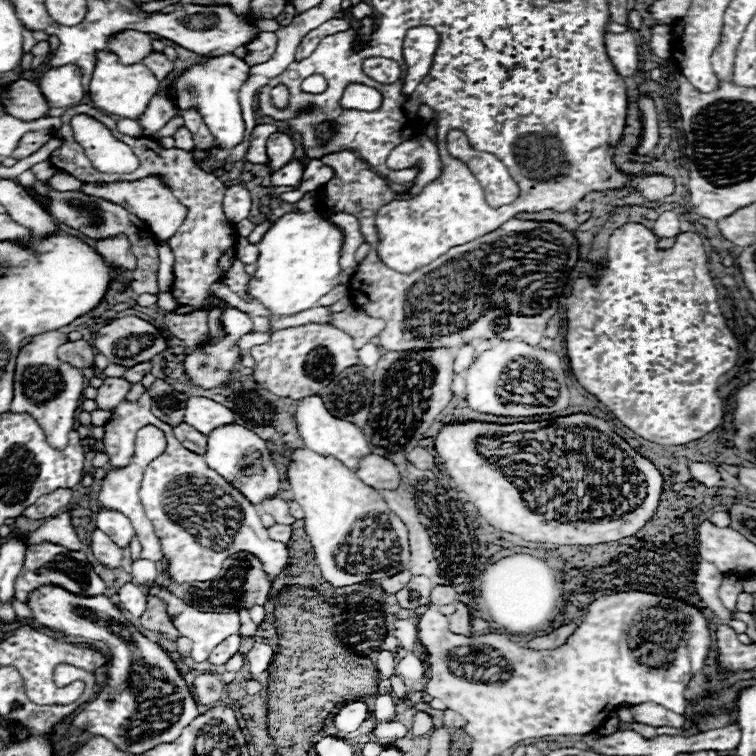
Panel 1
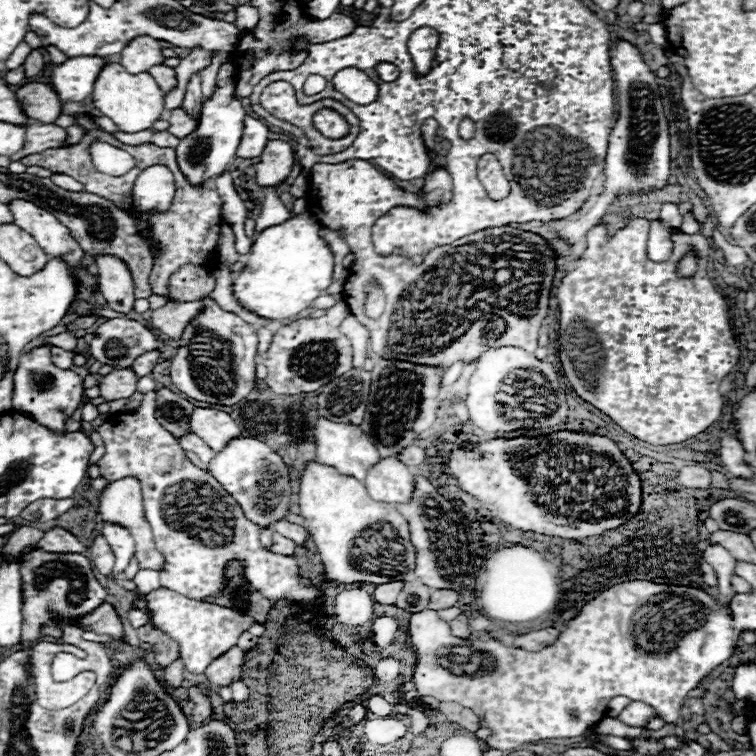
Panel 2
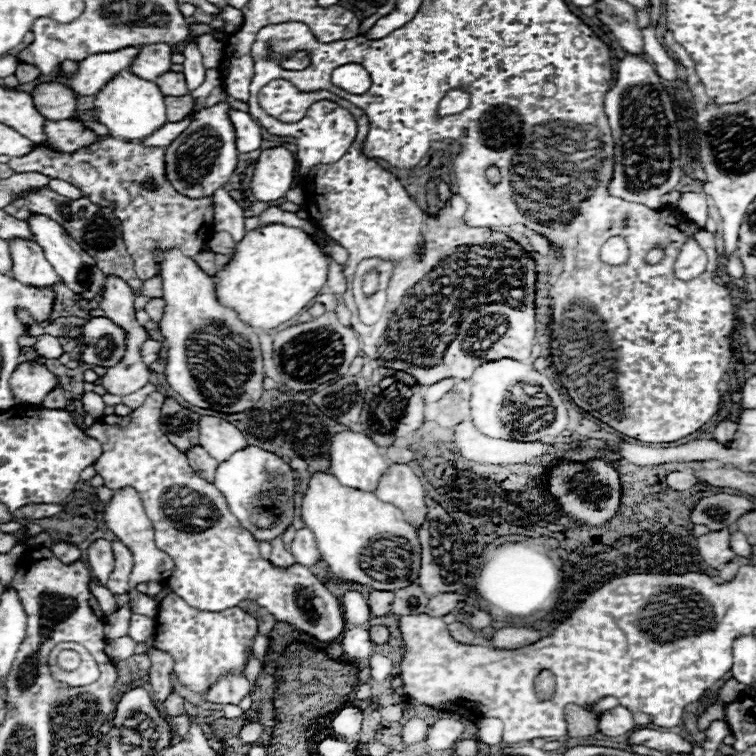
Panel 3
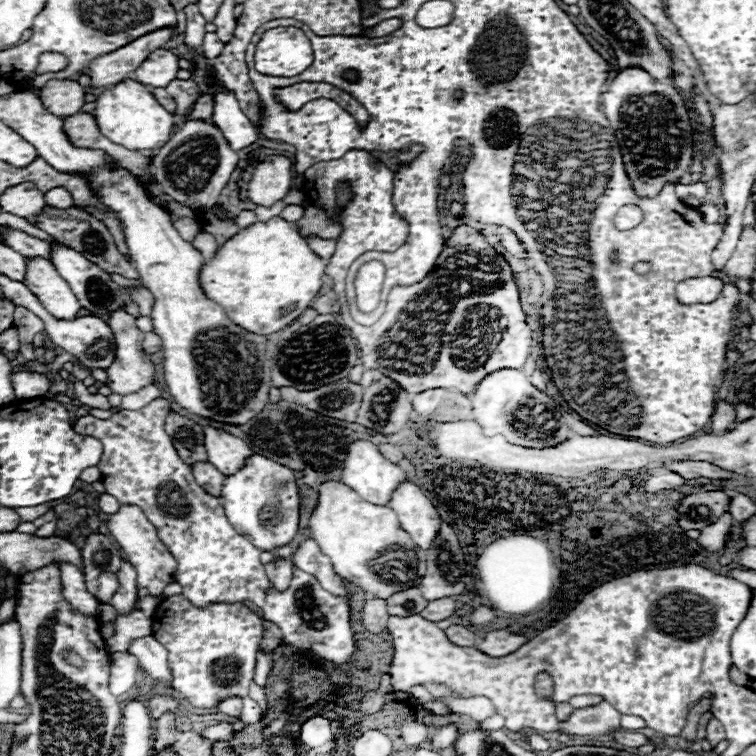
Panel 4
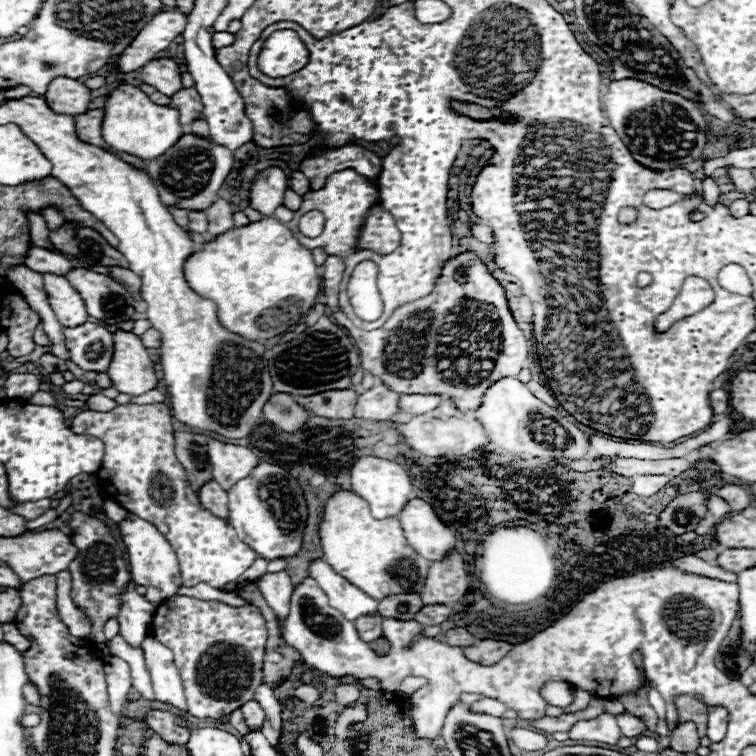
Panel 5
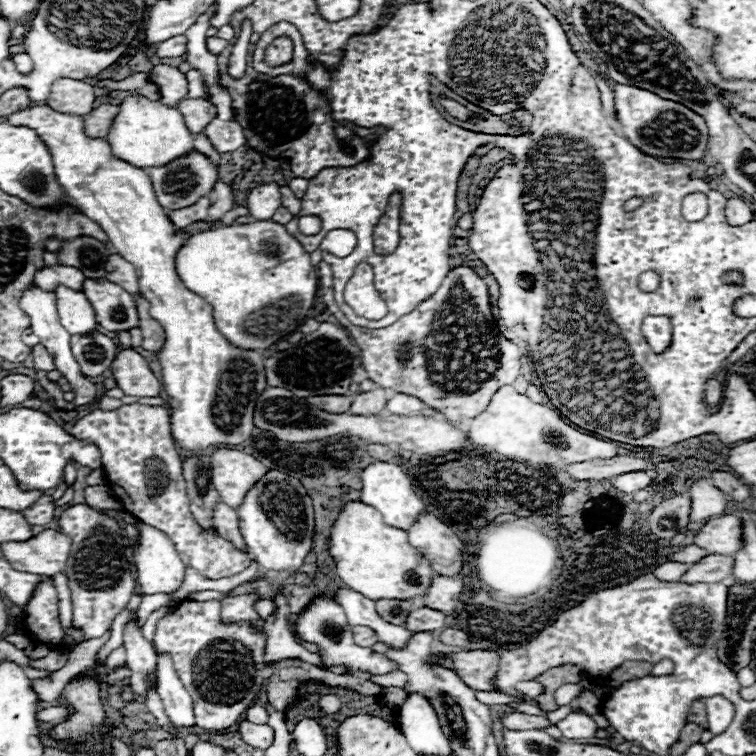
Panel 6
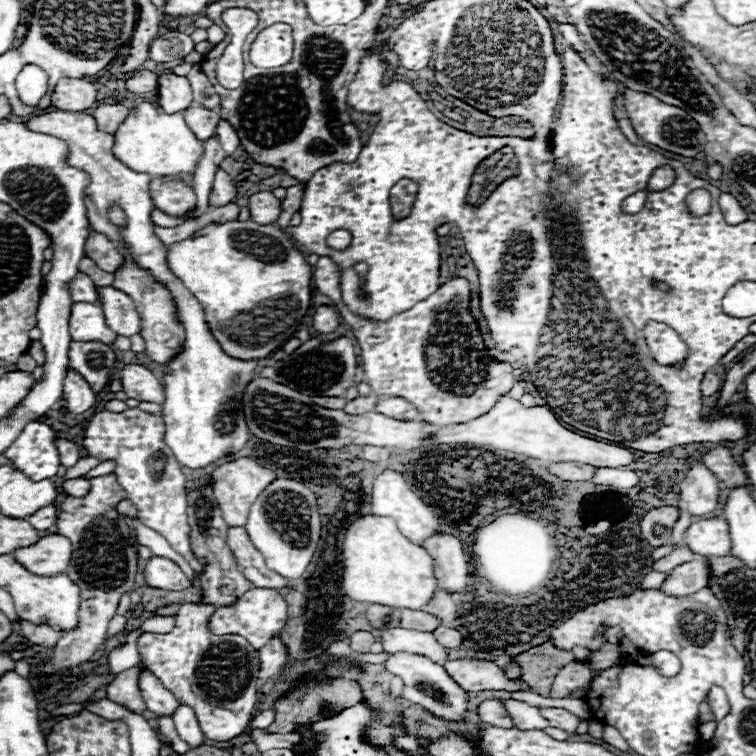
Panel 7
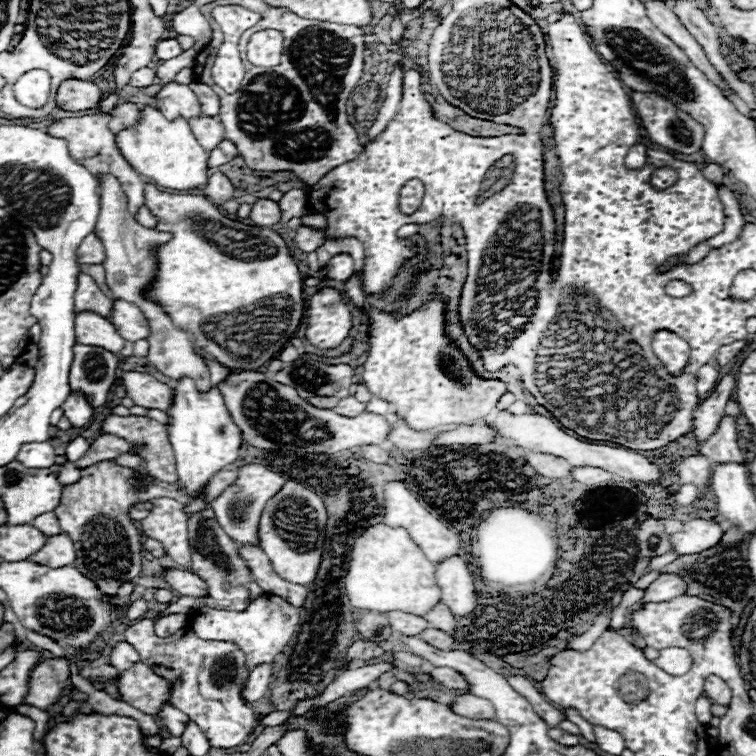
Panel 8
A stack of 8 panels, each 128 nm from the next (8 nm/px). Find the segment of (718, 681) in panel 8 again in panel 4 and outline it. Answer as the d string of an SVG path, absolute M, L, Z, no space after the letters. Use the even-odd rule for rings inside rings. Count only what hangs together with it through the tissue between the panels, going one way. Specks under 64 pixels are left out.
M712 718L712 720L708 722L708 728L706 728L706 740L712 744L712 748L714 748L720 740L724 740L724 726L722 726L716 718Z

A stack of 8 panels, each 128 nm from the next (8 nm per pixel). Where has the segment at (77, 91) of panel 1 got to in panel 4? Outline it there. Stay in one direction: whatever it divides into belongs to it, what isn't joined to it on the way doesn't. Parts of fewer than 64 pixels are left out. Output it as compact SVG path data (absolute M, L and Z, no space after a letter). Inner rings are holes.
M172 28L156 30L154 34L146 34L144 38L138 38L128 46L114 50L112 54L102 54L100 58L94 58L86 70L86 74L90 76L90 88L106 88L122 82L126 74L134 72L150 52L162 48L170 38Z

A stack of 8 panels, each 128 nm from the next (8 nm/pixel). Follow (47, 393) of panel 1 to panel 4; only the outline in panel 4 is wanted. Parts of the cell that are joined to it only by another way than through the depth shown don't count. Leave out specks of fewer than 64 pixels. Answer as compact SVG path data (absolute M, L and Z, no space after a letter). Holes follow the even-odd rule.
M14 372L12 386L16 398L42 398L50 388L50 380L40 372Z

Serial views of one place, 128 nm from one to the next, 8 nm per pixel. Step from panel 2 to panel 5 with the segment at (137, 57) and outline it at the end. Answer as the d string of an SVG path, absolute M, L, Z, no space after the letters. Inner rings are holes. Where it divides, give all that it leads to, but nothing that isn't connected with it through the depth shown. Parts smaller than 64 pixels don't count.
M154 58L140 70L140 80L154 86L158 92L172 96L182 88L180 68L172 58Z

